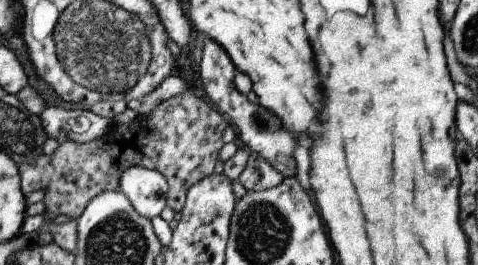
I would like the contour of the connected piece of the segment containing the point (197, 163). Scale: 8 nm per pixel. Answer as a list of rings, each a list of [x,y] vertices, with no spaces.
[[[185,90],[182,94],[179,94],[177,96],[171,97],[165,101],[160,102],[157,106],[155,106],[146,116],[146,119],[148,119],[148,122],[144,120],[144,118],[141,118],[141,116],[137,116],[133,121],[130,123],[126,123],[124,125],[119,125],[114,128],[114,130],[111,130],[110,133],[107,133],[104,136],[101,136],[99,139],[93,140],[89,143],[84,144],[76,144],[72,141],[65,141],[62,144],[58,145],[57,148],[52,152],[50,155],[38,155],[36,159],[33,161],[17,164],[19,179],[20,179],[20,190],[21,192],[27,196],[30,194],[30,192],[34,192],[34,190],[44,190],[44,197],[43,202],[45,204],[45,212],[49,213],[52,212],[52,214],[64,214],[64,216],[68,216],[70,219],[77,219],[80,214],[82,214],[82,211],[84,210],[84,207],[86,206],[86,203],[93,197],[96,196],[100,191],[103,190],[114,190],[118,189],[118,177],[119,174],[126,168],[132,165],[138,165],[147,169],[157,170],[160,174],[162,174],[163,177],[165,177],[167,182],[167,202],[166,205],[168,208],[171,208],[173,212],[178,212],[185,201],[185,194],[186,191],[190,188],[190,186],[193,186],[193,184],[196,181],[199,181],[202,177],[210,176],[212,173],[212,168],[214,168],[214,164],[216,164],[218,151],[220,150],[220,147],[223,145],[222,140],[220,139],[222,136],[222,131],[226,126],[228,126],[228,120],[225,116],[223,116],[218,110],[203,96],[200,95],[198,92],[195,92],[194,90]]]

